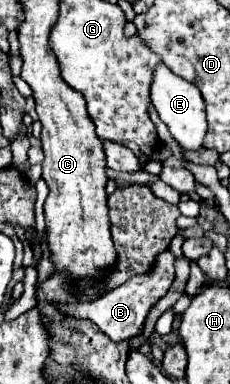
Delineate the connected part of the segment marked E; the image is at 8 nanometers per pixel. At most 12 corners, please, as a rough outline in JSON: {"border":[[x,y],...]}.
{"border":[[156,65],[150,101],[172,137],[202,147],[200,91]]}

